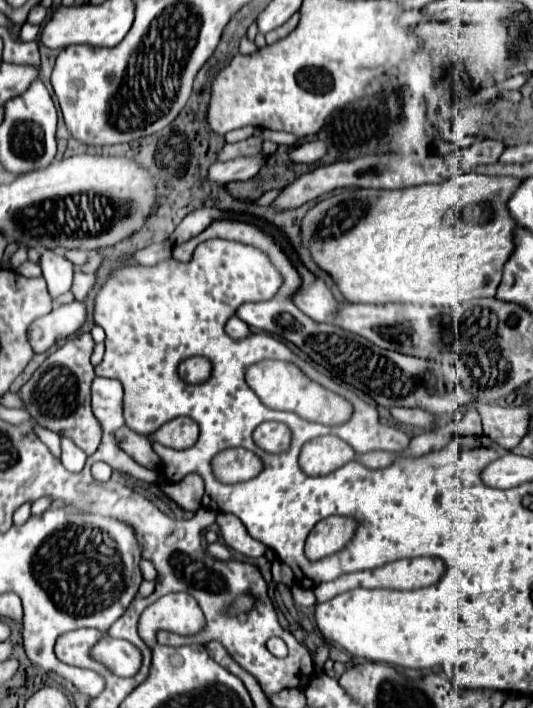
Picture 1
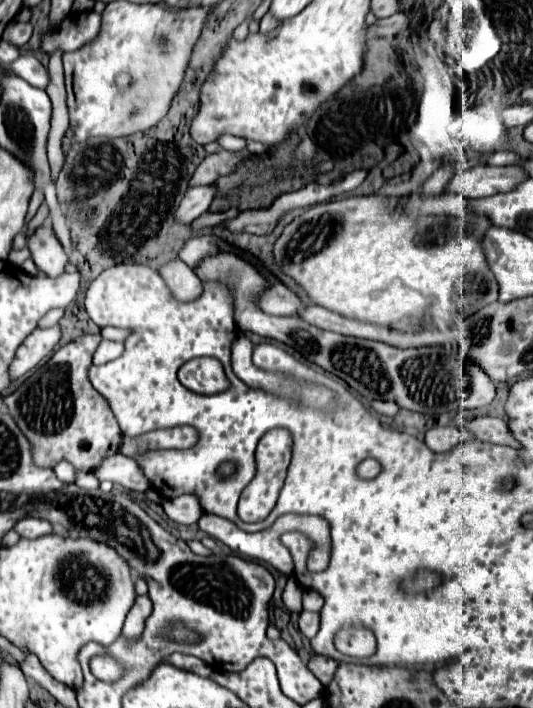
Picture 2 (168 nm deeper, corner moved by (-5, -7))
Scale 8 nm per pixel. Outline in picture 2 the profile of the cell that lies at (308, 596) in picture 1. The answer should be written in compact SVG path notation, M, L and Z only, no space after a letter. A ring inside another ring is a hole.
M304 610L304 612L300 614L298 626L300 626L300 632L302 632L306 638L312 638L312 636L318 632L318 628L320 628L320 618L318 618L316 612L306 612L306 610Z

